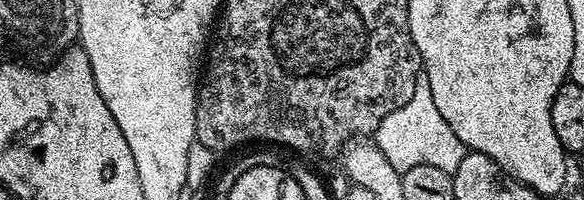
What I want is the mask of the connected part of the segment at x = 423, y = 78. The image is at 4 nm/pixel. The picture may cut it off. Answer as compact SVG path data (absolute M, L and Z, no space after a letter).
M425 73L418 76L416 89L408 102L400 105L396 113L388 113L388 117L380 121L372 139L393 169L400 172L412 169L412 165L436 165L436 169L453 173L460 161L464 161L467 153L460 137L456 137L456 133L452 133L451 127L448 126L448 121L440 117L440 109L436 109L436 101L432 101L432 89Z

